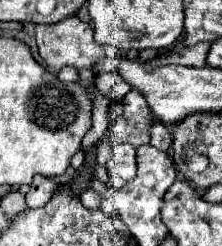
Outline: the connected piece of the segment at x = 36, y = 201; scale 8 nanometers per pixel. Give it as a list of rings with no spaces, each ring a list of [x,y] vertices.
[[[34,176],[34,180],[32,180],[32,184],[30,184],[30,190],[28,190],[28,194],[26,194],[26,204],[30,206],[30,208],[40,208],[40,206],[44,206],[48,200],[50,200],[50,196],[52,196],[52,192],[58,188],[58,184],[54,182],[54,180],[50,180],[50,178],[46,178],[46,176]]]

